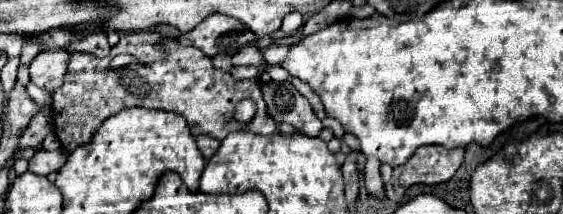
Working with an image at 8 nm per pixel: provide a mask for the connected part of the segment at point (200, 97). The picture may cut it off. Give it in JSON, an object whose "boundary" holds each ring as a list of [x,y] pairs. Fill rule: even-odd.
{"boundary":[[[149,31],[123,33],[121,39],[119,39],[119,45],[113,47],[111,55],[105,57],[105,59],[99,59],[99,57],[95,57],[95,55],[87,55],[87,53],[73,53],[73,57],[71,57],[71,61],[69,61],[69,71],[67,71],[67,75],[65,75],[65,83],[63,83],[63,87],[59,87],[59,89],[53,93],[53,121],[55,121],[53,127],[55,127],[55,133],[57,133],[59,141],[61,141],[61,147],[63,147],[67,153],[71,153],[75,147],[81,147],[83,143],[89,143],[89,141],[91,141],[91,135],[95,135],[95,127],[99,127],[99,123],[103,123],[103,119],[107,119],[107,117],[111,117],[111,115],[115,115],[115,113],[127,109],[127,107],[145,107],[145,109],[161,109],[161,111],[173,111],[173,113],[179,113],[179,115],[183,115],[183,117],[187,119],[187,123],[189,123],[193,135],[213,135],[213,139],[219,139],[219,141],[223,141],[231,131],[239,131],[239,129],[243,129],[243,131],[253,131],[253,133],[257,133],[257,135],[273,135],[273,133],[279,133],[277,123],[265,113],[265,101],[263,101],[261,87],[259,87],[259,81],[257,81],[257,79],[245,79],[245,81],[235,79],[231,73],[221,71],[221,69],[215,69],[215,67],[213,67],[213,61],[211,61],[207,55],[203,55],[203,51],[199,51],[197,47],[183,47],[183,45],[179,45],[179,43],[173,41],[173,39],[161,39],[157,33],[149,33]],[[155,43],[163,43],[163,45],[165,45],[165,47],[163,47],[165,53],[157,51],[157,49],[155,49]],[[117,53],[129,53],[129,55],[141,59],[141,61],[147,61],[147,63],[145,63],[145,65],[139,65],[139,67],[133,67],[133,69],[131,69],[131,67],[123,67],[123,69],[119,69],[119,71],[113,71],[113,69],[109,69],[109,59],[111,59],[113,55],[117,55]],[[245,97],[251,97],[251,99],[257,103],[257,117],[255,117],[253,121],[245,123],[245,129],[243,129],[243,125],[235,121],[233,113],[235,113],[235,105],[237,105],[241,99],[245,99]]]}

